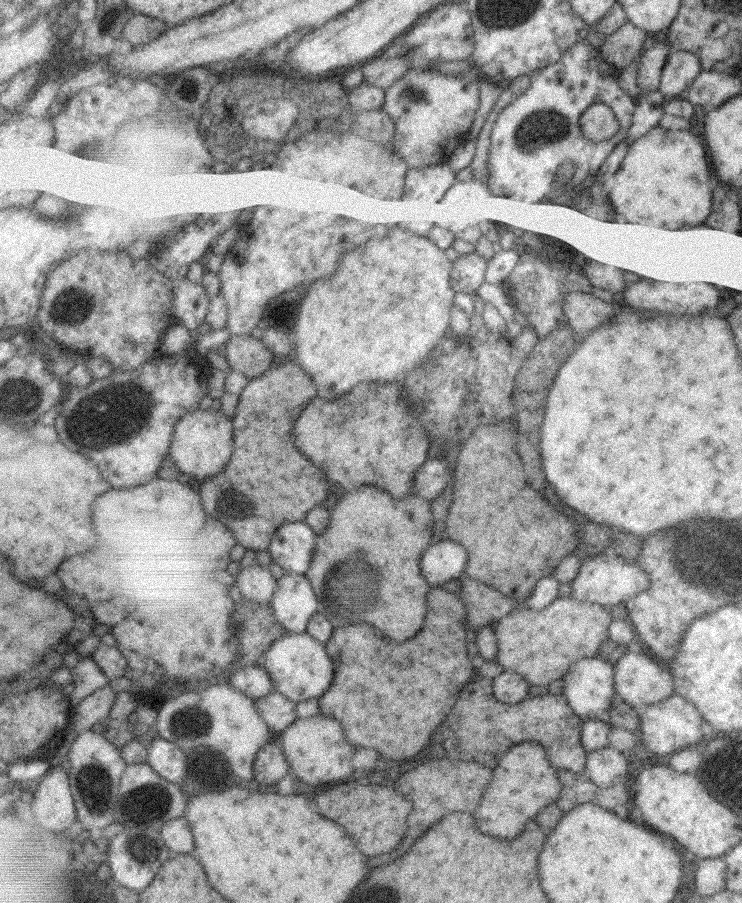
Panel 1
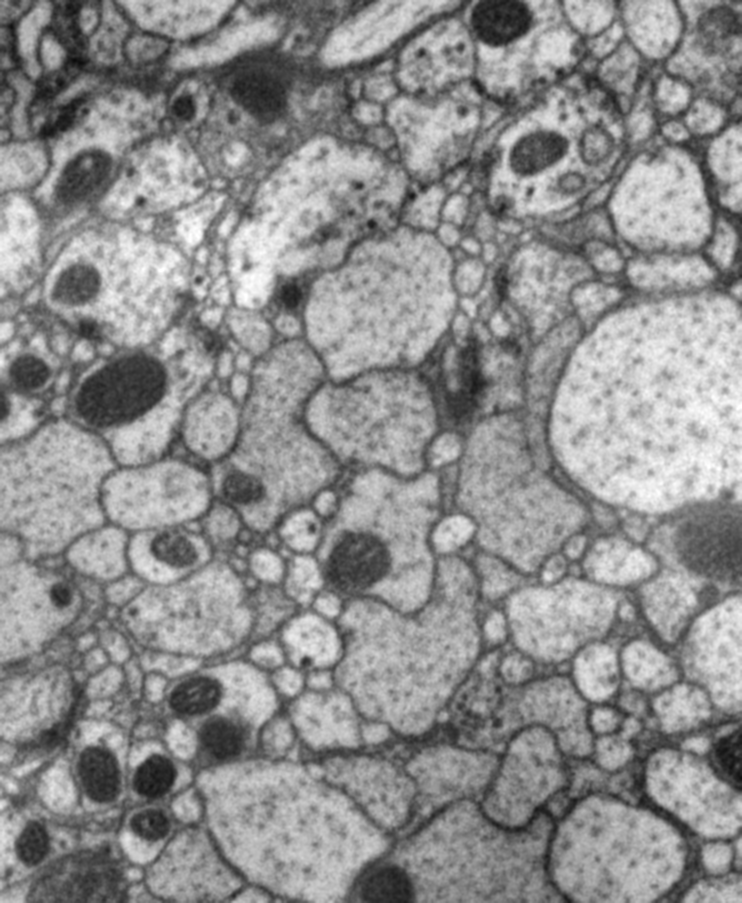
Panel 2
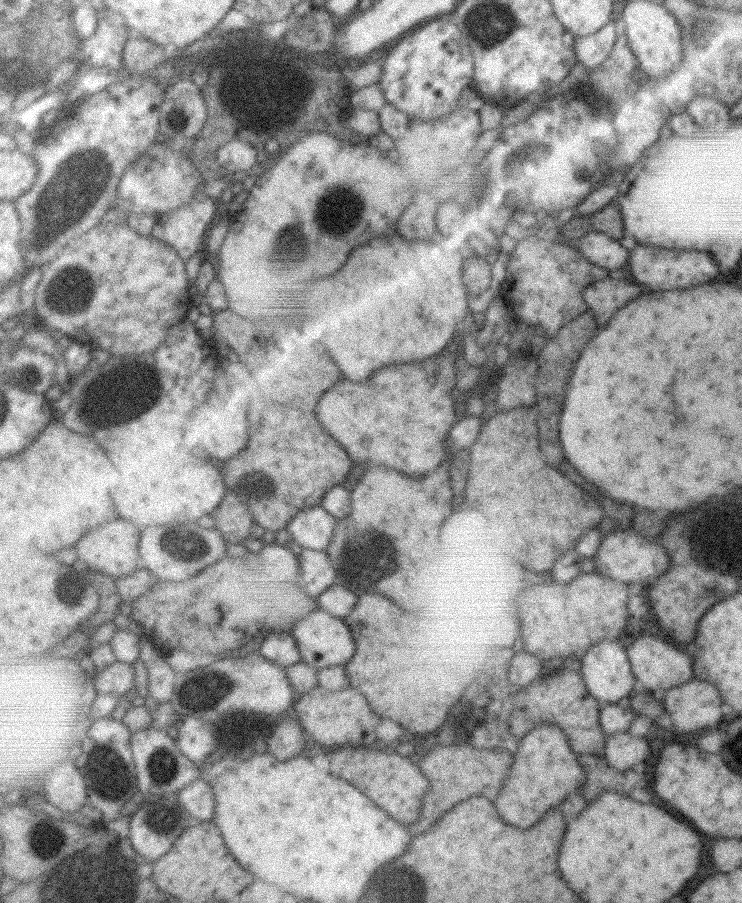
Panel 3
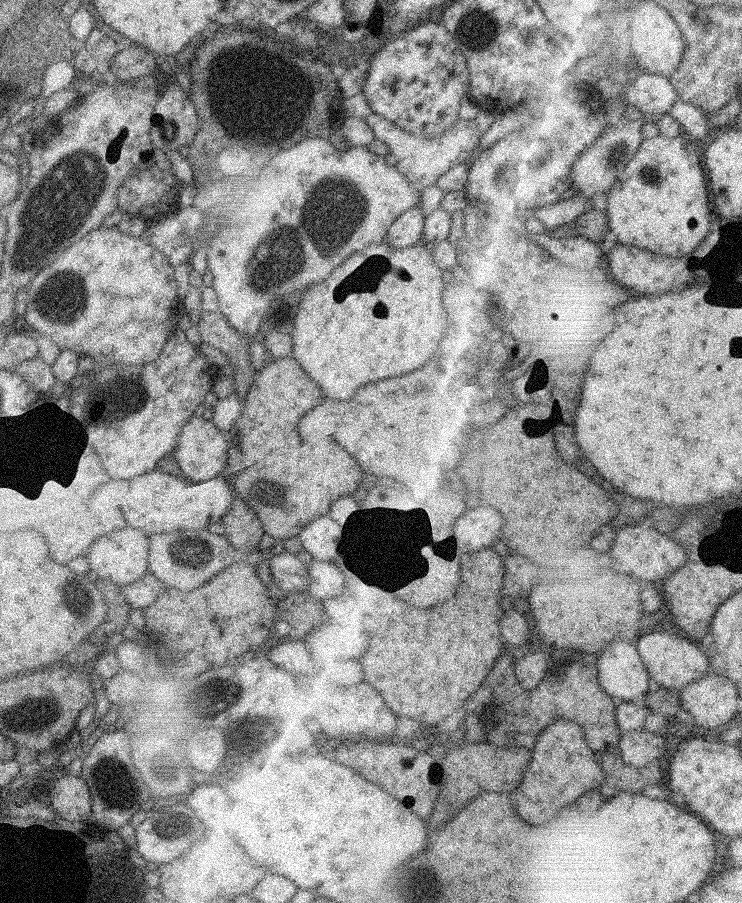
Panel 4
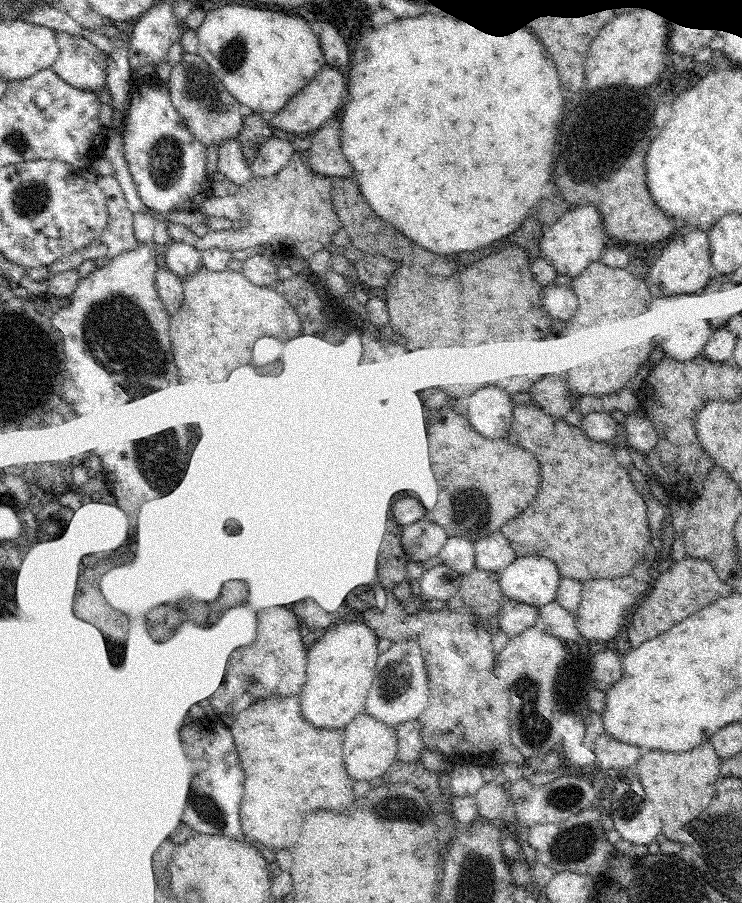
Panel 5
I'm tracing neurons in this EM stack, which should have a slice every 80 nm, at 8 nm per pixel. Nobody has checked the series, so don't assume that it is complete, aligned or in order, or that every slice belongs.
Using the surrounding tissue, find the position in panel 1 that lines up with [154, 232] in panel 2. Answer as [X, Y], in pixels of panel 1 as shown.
[150, 255]

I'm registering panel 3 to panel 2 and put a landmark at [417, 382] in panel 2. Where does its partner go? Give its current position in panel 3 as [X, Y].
[424, 377]

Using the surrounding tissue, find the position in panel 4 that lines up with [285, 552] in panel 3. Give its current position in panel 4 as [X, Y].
[289, 559]

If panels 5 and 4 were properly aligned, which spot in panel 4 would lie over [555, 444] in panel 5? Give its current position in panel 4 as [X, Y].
[481, 605]

